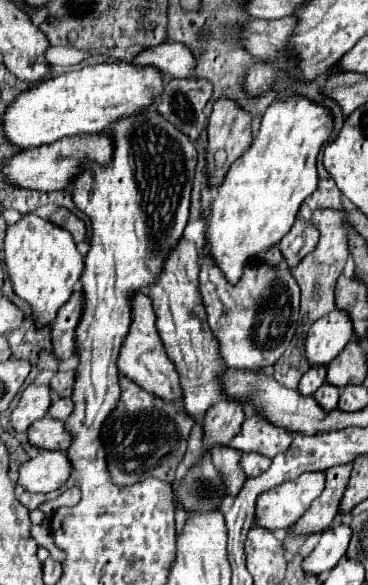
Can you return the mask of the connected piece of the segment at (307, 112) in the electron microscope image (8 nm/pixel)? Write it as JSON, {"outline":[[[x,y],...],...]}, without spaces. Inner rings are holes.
{"outline":[[[289,96],[275,100],[263,114],[259,134],[253,138],[251,146],[237,158],[223,182],[217,188],[217,198],[211,204],[211,216],[207,220],[205,238],[211,248],[213,258],[225,272],[227,280],[237,282],[243,272],[243,264],[261,258],[263,250],[271,244],[277,244],[285,232],[293,226],[301,202],[317,188],[317,170],[315,160],[321,146],[329,140],[333,132],[333,114],[327,106],[317,104],[305,96]]]}

